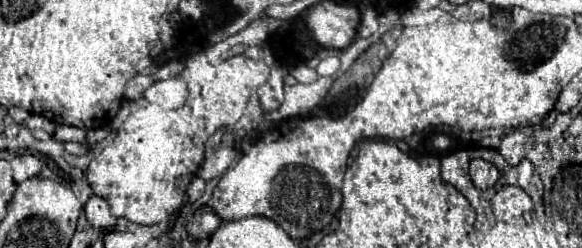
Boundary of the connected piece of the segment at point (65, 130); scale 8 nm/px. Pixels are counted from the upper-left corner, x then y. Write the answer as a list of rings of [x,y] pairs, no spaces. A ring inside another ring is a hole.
[[[57,125],[53,131],[53,139],[85,139],[85,131],[71,125]]]

